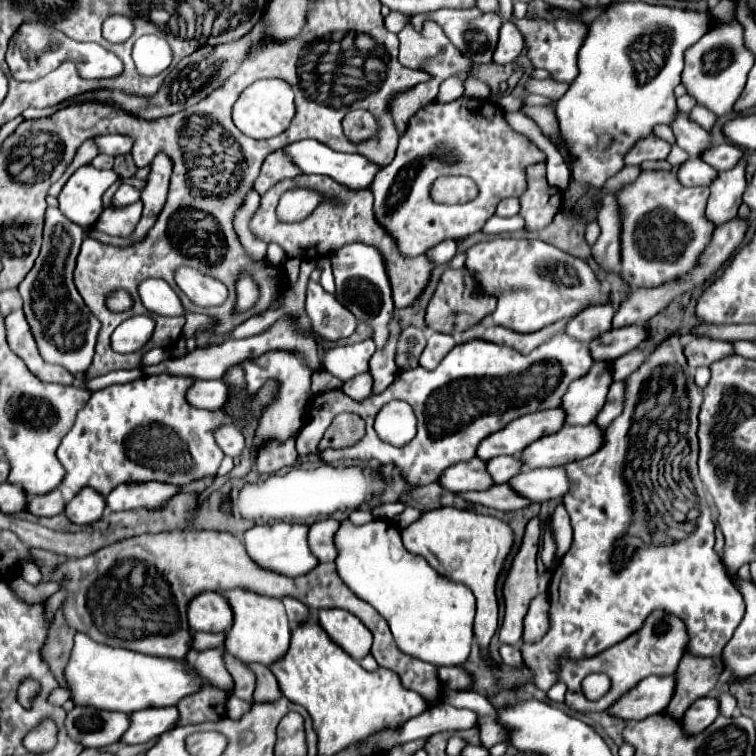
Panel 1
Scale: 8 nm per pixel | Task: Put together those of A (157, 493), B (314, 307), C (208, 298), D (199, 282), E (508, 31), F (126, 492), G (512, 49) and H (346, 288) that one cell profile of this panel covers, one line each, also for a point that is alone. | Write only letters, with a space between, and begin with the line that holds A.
A F
B
C D
E G
H

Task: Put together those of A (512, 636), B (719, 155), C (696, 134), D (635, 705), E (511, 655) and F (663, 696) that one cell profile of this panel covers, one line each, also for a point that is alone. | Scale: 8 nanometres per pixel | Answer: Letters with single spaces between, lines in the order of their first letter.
A
B
C
D F
E

